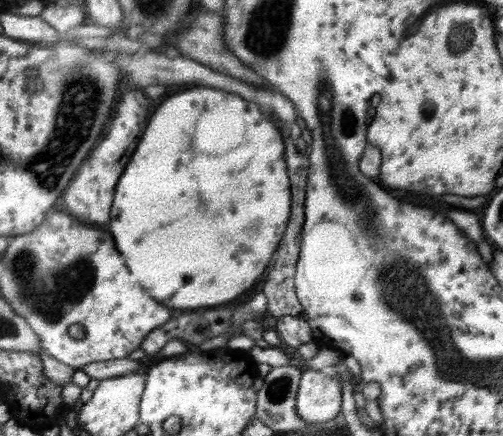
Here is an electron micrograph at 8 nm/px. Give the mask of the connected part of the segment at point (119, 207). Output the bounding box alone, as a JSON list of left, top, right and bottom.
[110,87,290,309]

